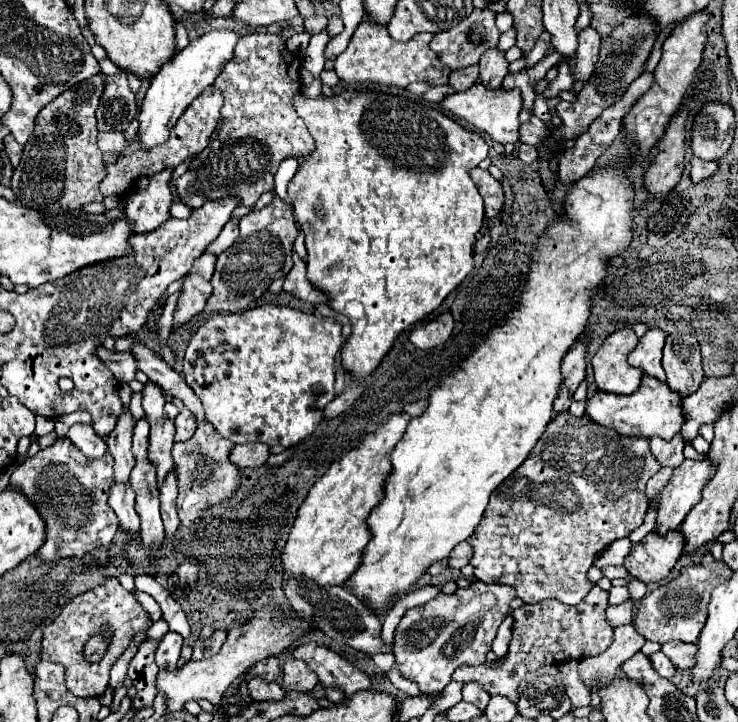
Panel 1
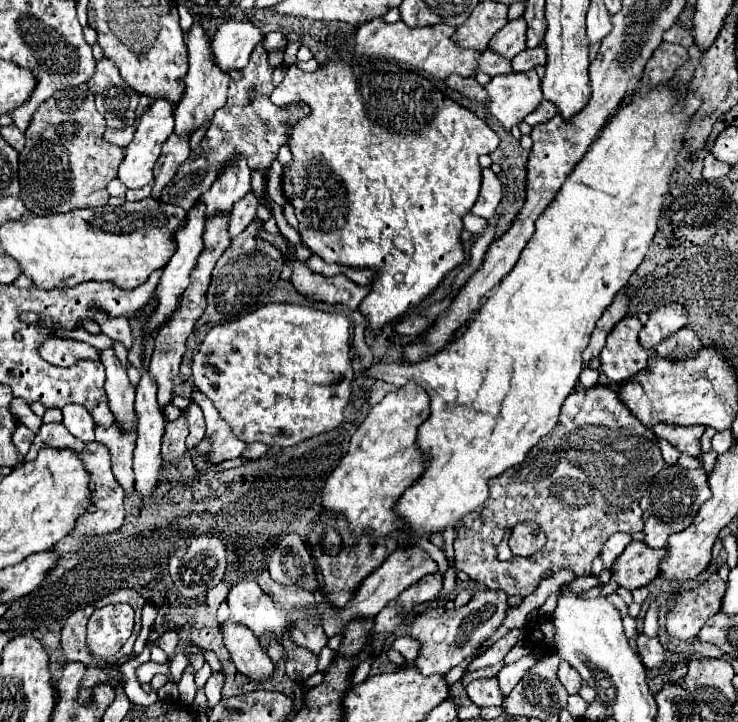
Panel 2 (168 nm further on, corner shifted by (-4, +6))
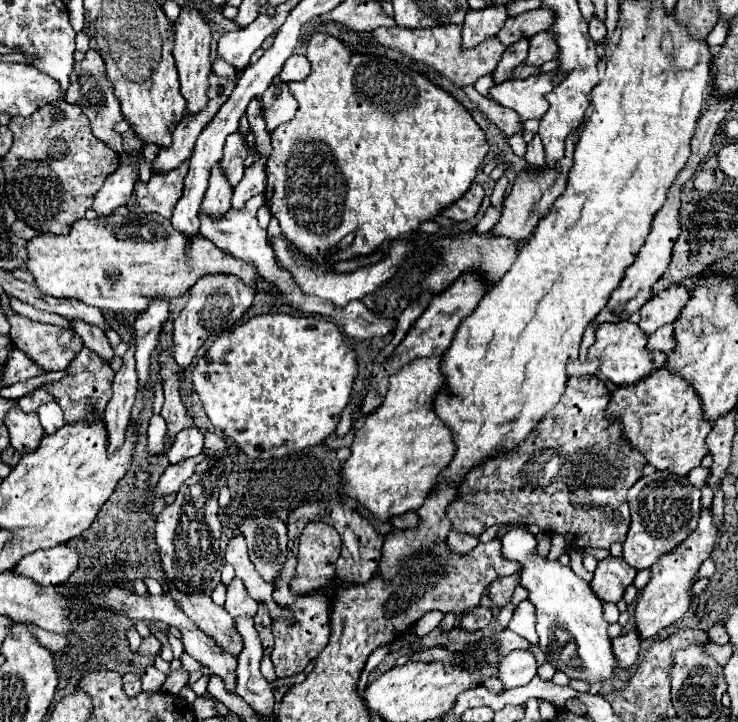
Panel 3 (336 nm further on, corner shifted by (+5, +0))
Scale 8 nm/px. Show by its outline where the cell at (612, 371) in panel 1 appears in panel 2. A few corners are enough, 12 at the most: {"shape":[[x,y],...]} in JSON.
{"shape":[[626,316],[608,334],[600,370],[626,382],[646,368],[640,320]]}

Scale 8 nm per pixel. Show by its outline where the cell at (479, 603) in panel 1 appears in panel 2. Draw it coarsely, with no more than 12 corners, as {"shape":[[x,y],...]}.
{"shape":[[502,590],[462,608],[428,606],[406,634],[414,666],[448,674],[476,658],[508,610]]}

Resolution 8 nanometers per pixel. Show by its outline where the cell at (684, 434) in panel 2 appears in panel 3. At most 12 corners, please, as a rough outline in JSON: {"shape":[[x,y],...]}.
{"shape":[[653,370],[607,418],[659,472],[687,476],[713,424],[695,388]]}

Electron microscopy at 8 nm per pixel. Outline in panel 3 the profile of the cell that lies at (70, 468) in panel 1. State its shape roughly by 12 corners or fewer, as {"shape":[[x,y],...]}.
{"shape":[[13,406],[5,414],[11,446],[35,450],[45,430],[35,414]]}

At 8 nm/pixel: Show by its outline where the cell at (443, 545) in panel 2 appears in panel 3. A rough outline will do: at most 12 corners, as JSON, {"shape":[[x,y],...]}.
{"shape":[[415,512],[391,520],[395,528],[407,530],[419,524]]}

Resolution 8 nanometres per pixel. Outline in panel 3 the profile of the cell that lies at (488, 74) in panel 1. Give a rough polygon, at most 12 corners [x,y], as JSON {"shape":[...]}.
{"shape":[[529,10],[507,18],[497,38],[511,46],[553,26],[553,12]]}

